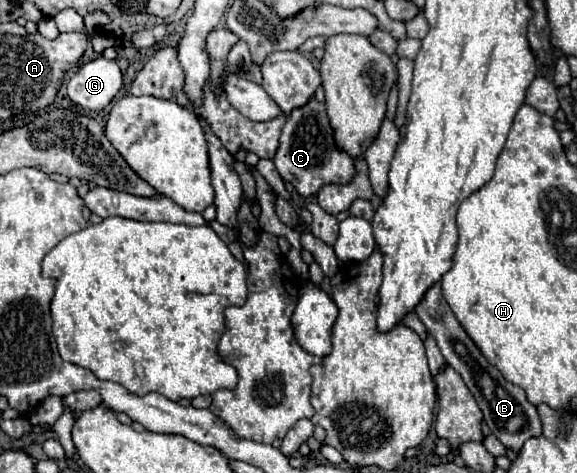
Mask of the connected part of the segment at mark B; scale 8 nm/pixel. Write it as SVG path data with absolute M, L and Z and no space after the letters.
M433 285L423 301L417 305L415 313L427 327L427 331L435 337L437 347L441 349L445 361L463 377L465 385L473 393L485 423L489 425L491 433L511 451L519 453L523 443L535 435L541 435L541 419L537 415L535 405L531 405L525 397L525 391L501 377L501 373L483 357L483 353L477 349L477 345L471 341L471 337L465 333L465 329L459 325L457 317L453 315L451 307L441 295L441 285Z

